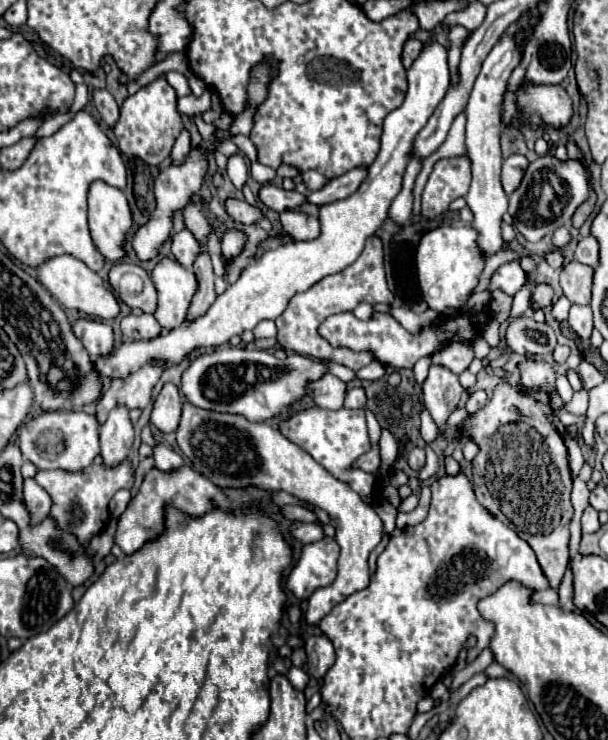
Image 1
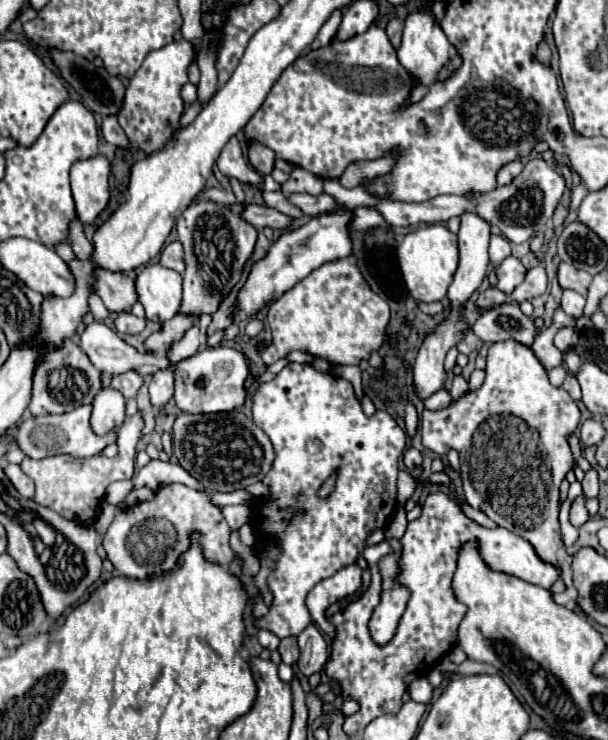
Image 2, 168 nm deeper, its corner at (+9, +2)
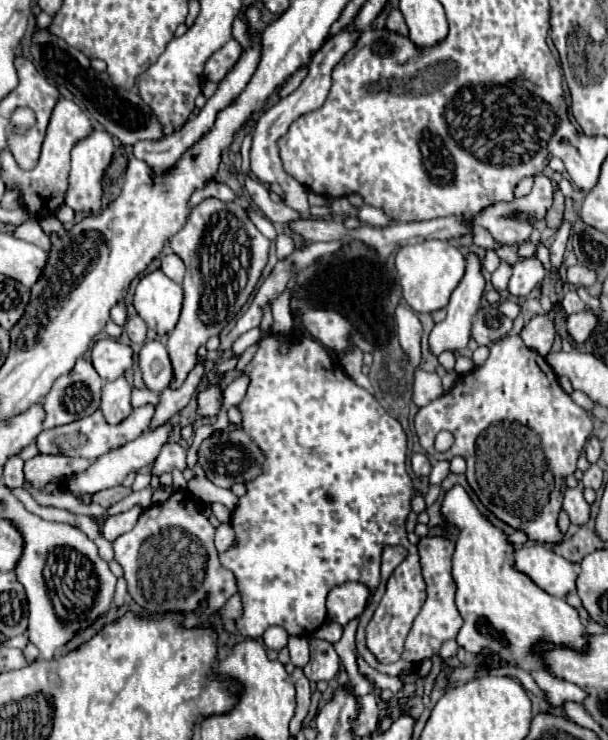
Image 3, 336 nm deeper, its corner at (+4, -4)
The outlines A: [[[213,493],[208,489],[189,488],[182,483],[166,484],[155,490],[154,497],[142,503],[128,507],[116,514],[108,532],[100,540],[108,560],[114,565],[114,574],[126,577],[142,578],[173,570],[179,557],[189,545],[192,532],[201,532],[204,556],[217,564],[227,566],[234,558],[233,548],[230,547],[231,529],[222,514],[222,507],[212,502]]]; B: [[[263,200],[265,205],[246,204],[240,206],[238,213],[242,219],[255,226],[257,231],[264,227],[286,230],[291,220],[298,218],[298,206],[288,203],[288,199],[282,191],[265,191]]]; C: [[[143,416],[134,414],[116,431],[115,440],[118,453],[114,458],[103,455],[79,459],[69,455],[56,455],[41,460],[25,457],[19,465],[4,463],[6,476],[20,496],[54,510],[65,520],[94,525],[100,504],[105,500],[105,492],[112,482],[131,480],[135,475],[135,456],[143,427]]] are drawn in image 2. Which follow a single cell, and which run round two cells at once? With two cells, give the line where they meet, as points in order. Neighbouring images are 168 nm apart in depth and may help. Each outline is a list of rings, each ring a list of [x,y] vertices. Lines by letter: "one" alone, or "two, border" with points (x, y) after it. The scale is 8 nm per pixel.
A: one
B: two, border (264, 205), (277, 209), (291, 219)
C: two, border (19, 464), (20, 468), (34, 484), (33, 500)

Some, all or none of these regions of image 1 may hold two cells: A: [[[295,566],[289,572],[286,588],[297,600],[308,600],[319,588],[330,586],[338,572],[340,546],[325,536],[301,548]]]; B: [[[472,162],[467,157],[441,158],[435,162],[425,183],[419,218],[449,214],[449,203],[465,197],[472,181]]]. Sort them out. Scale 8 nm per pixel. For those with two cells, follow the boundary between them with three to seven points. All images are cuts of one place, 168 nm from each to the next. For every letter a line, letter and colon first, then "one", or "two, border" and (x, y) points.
A: one
B: one

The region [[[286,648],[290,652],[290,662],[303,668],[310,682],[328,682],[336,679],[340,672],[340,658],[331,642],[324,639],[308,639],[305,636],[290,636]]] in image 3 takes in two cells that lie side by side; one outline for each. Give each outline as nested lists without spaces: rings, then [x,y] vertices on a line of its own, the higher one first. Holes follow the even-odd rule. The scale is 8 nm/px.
[[[290,636],[286,648],[290,652],[290,662],[298,668],[304,668],[310,660],[310,644],[308,637]]]
[[[309,639],[310,660],[303,668],[303,673],[310,682],[320,680],[328,682],[336,679],[340,672],[340,658],[331,642],[324,639]]]

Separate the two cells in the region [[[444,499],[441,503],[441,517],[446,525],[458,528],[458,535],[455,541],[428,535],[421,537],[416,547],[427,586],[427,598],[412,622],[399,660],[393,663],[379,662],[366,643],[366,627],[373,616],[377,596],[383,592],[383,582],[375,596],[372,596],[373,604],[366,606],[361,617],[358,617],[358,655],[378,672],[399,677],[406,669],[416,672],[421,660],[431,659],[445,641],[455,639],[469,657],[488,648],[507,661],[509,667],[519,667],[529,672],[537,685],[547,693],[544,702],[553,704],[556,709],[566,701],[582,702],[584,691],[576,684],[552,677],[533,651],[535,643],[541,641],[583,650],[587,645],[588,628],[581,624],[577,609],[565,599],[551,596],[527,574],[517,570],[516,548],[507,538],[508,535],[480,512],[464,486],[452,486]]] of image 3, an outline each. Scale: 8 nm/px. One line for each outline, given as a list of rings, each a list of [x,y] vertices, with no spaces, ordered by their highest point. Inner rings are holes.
[[[455,485],[444,495],[441,517],[446,525],[458,528],[455,551],[452,555],[452,578],[455,581],[455,604],[463,624],[456,634],[458,646],[468,652],[469,657],[480,654],[485,648],[508,662],[509,667],[519,667],[537,682],[547,693],[545,703],[559,709],[566,701],[580,703],[584,691],[579,686],[552,677],[544,669],[543,662],[536,657],[533,646],[548,641],[583,650],[587,645],[588,628],[581,624],[577,609],[563,598],[551,596],[537,586],[527,574],[515,566],[513,544],[501,528],[497,528],[470,498],[464,486]]]
[[[428,535],[425,538],[421,537],[416,550],[420,556],[422,575],[427,586],[427,598],[423,603],[421,611],[415,617],[415,621],[412,622],[410,632],[407,634],[404,642],[404,650],[397,662],[379,662],[366,643],[366,627],[368,627],[368,622],[370,622],[373,616],[373,610],[375,610],[375,604],[377,604],[377,596],[383,592],[383,582],[381,582],[379,590],[375,592],[375,596],[372,596],[373,604],[366,606],[361,617],[358,617],[358,628],[356,630],[356,651],[358,655],[362,657],[362,660],[368,666],[378,670],[378,672],[382,672],[382,674],[388,674],[388,676],[399,677],[402,671],[406,669],[412,671],[412,673],[416,672],[421,660],[431,659],[434,654],[439,652],[439,649],[442,647],[441,645],[445,641],[455,639],[459,628],[463,624],[463,618],[459,615],[454,600],[456,593],[455,581],[452,578],[452,555],[455,551],[454,541],[437,536],[429,537]]]

